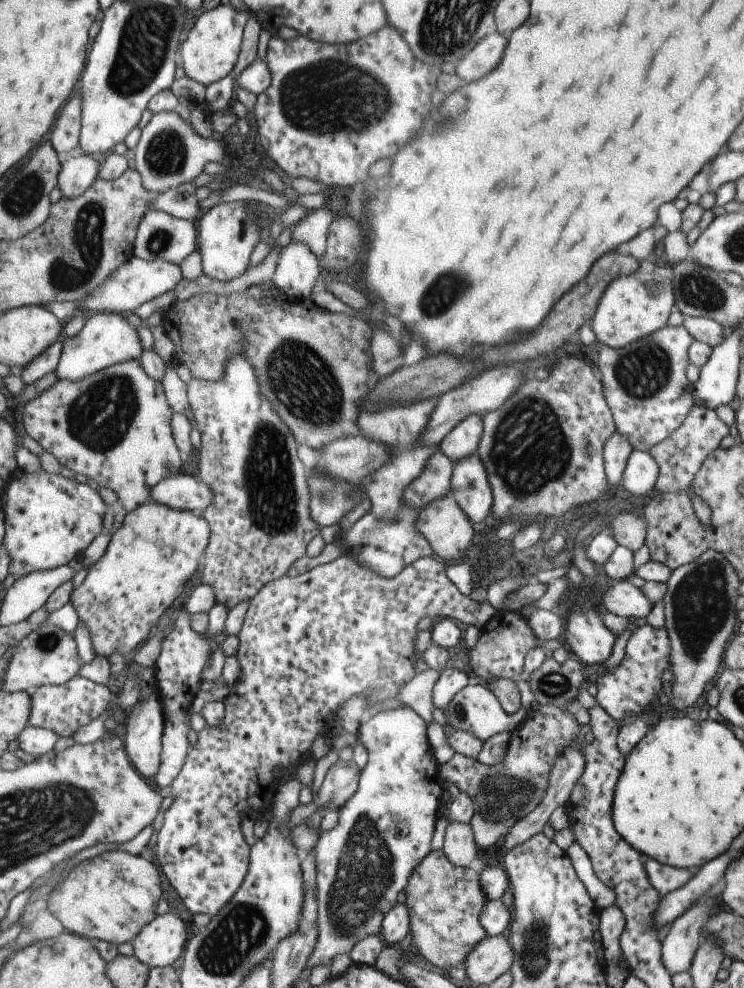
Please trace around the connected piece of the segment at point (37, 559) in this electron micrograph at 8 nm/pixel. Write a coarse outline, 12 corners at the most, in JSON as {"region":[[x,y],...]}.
{"region":[[18,472],[3,492],[9,573],[72,564],[101,541],[101,493]]}

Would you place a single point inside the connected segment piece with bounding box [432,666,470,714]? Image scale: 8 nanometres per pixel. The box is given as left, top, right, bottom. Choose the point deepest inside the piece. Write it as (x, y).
(451, 681)

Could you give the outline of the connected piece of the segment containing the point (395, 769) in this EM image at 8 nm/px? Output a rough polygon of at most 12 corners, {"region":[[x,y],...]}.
{"region":[[413,708],[358,728],[359,789],[317,845],[307,967],[382,932],[444,786]]}

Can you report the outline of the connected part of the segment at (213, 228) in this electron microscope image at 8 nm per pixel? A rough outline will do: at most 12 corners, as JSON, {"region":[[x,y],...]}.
{"region":[[247,200],[196,221],[204,274],[247,272],[263,215]]}

